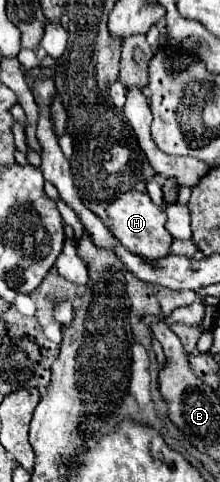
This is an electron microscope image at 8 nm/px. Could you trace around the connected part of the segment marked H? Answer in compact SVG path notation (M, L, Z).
M130 189L126 193L122 193L118 199L110 201L108 209L108 219L106 219L106 227L108 231L132 253L154 261L160 257L166 257L170 253L170 243L172 243L172 235L164 229L166 223L166 213L162 211L162 207L154 205L150 201L150 197L146 193L138 193L136 189Z

